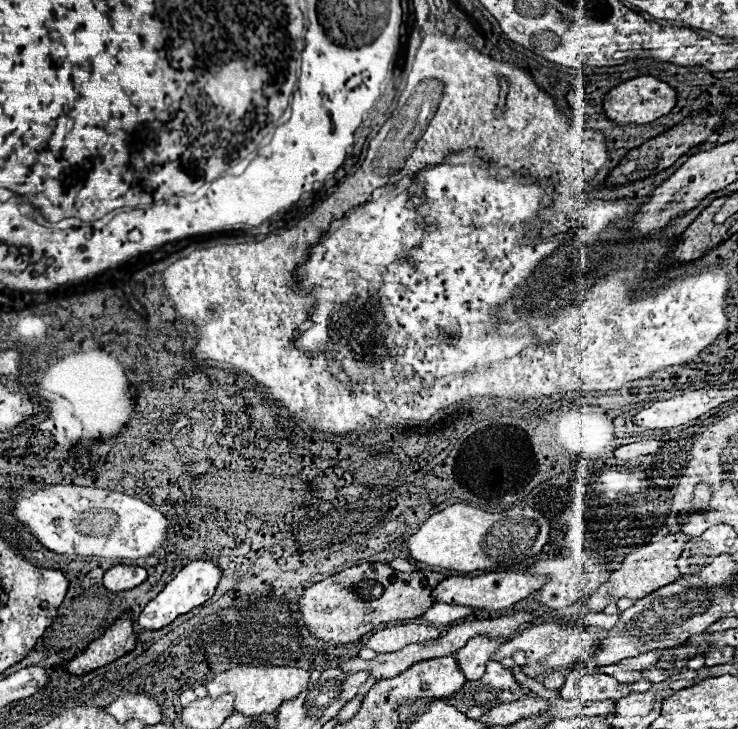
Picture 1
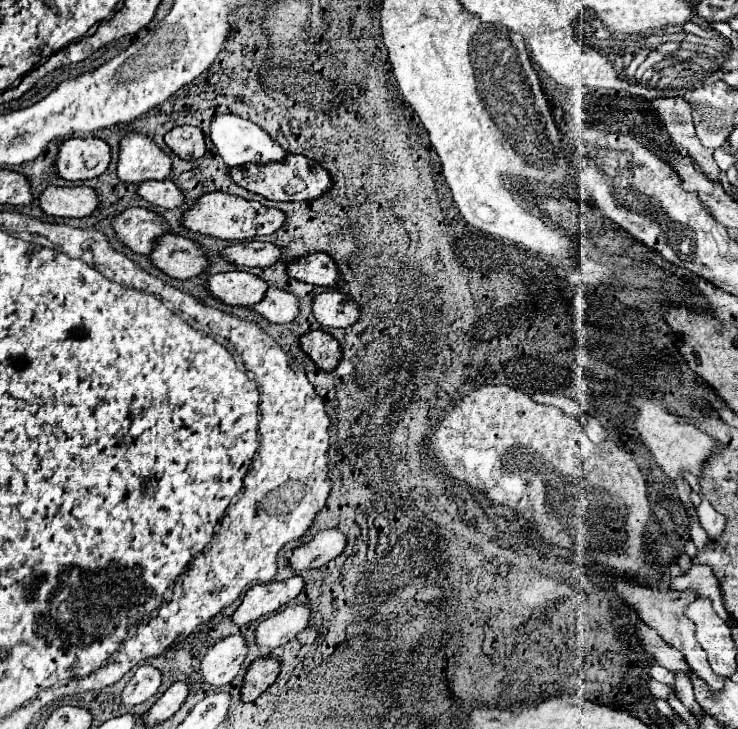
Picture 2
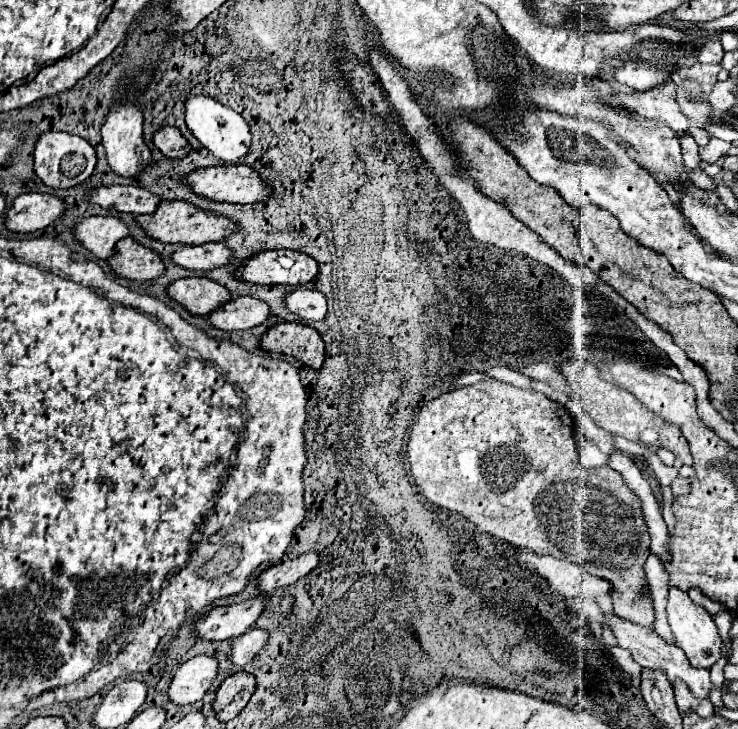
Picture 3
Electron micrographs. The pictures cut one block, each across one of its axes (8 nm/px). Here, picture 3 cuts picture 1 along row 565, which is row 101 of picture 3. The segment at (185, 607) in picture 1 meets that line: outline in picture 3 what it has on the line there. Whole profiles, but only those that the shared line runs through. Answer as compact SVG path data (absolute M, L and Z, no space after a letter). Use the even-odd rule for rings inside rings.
M190 96L188 98L188 102L186 102L186 124L192 130L192 134L200 140L200 144L204 148L208 148L210 154L220 158L224 164L244 162L244 158L250 152L252 132L250 132L248 122L238 112L234 112L232 108L226 108L208 96Z

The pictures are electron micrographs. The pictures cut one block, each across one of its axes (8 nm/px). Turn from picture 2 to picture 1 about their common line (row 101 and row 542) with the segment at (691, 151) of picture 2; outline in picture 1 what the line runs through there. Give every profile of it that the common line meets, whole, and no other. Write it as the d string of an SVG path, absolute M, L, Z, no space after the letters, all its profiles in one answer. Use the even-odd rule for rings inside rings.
M678 534L678 536L668 536L668 538L662 538L654 544L646 544L646 546L636 548L632 554L628 554L624 558L624 562L620 562L620 570L614 570L610 574L610 578L606 582L602 582L600 588L584 600L584 606L590 612L602 612L614 598L638 600L638 598L644 598L644 596L652 594L654 590L660 590L666 584L676 582L678 580L676 564L678 564L678 558L680 558L680 554L684 550L684 544L688 540L690 540L690 536Z

